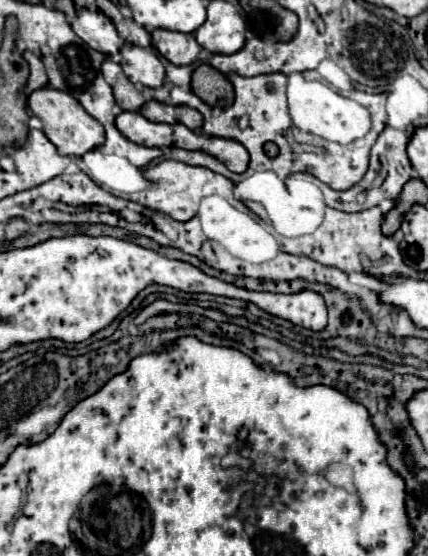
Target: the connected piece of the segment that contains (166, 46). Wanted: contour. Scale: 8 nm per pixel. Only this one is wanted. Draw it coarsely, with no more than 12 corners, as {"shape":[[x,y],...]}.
{"shape":[[153,30],[153,46],[175,66],[197,60],[193,34]]}

